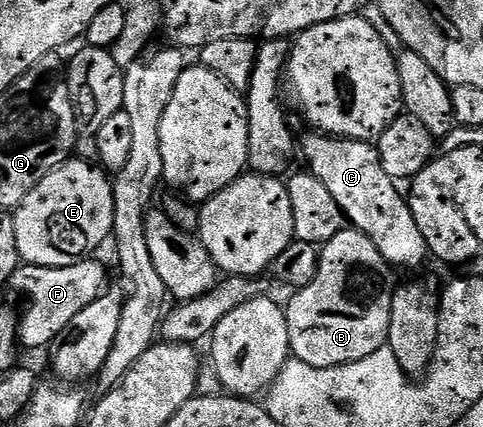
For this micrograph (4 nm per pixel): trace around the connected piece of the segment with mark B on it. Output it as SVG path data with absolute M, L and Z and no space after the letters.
M353 226L321 245L316 278L297 289L285 305L293 359L331 368L360 362L387 347L394 294L386 280L394 275L395 269L376 250L376 242Z

